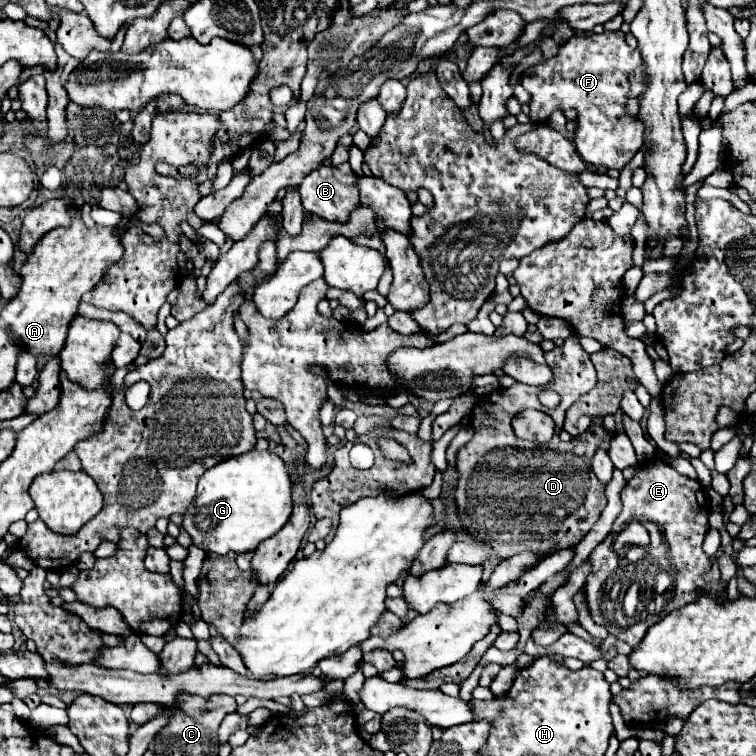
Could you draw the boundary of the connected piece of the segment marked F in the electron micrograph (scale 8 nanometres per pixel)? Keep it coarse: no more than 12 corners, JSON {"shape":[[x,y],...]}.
{"shape":[[621,31],[569,39],[519,79],[531,121],[575,109],[581,159],[623,169],[642,63]]}

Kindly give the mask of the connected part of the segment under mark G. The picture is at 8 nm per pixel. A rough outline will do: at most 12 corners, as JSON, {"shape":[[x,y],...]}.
{"shape":[[269,449],[201,475],[183,527],[203,551],[253,553],[289,521]]}

